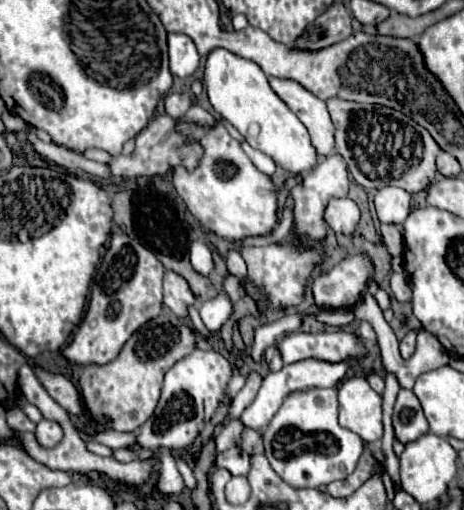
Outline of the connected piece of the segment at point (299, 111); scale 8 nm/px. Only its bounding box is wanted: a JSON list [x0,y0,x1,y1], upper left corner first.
[268,76,334,156]

